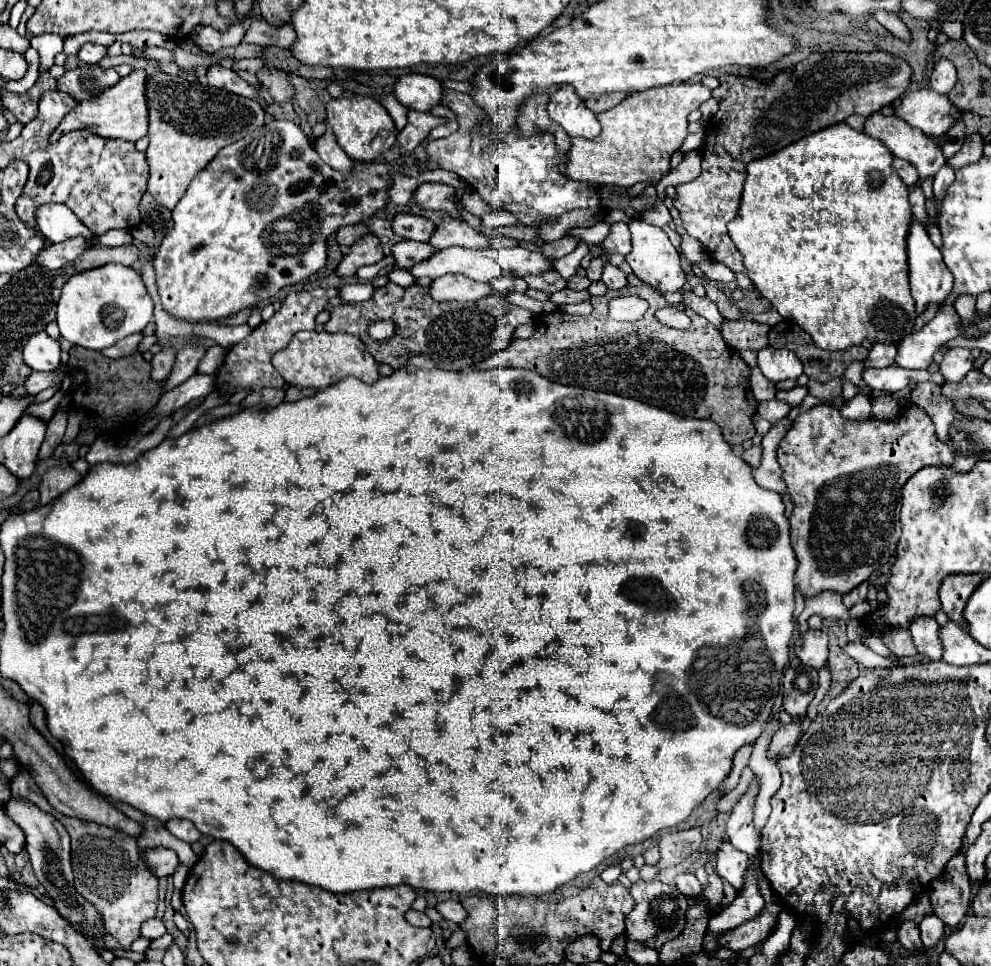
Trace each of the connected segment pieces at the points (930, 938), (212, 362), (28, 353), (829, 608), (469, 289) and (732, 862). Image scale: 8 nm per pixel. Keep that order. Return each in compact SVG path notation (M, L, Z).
M930 915L920 923L920 931L922 931L922 935L920 935L922 945L924 947L936 947L944 935L944 923L936 915Z
M220 345L210 347L210 349L206 351L206 355L204 355L204 359L202 359L200 365L198 365L198 373L214 375L214 373L218 371L218 367L222 365L224 357L226 357L226 349L224 349L224 347L220 347Z
M46 331L36 333L24 345L24 361L34 371L52 371L60 367L60 345Z
M822 591L814 597L806 597L806 607L798 617L800 631L804 631L804 623L808 617L820 615L820 617L832 617L832 619L848 619L848 609L842 603L842 595L834 591Z
M444 275L430 285L430 297L434 297L434 301L480 301L490 291L492 287L488 283L464 275Z
M724 841L716 851L716 873L724 881L728 881L736 891L744 885L744 875L750 865L750 855L742 853L740 849L734 849L728 841Z

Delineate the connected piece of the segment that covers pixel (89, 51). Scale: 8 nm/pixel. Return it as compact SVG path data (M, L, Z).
M86 43L86 45L80 49L80 53L78 53L78 57L80 57L84 63L88 63L88 65L98 63L104 55L106 55L106 47L102 47L102 45L92 45L92 43Z

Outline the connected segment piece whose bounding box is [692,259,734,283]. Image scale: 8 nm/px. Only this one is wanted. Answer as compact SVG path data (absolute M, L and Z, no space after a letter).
M706 259L700 261L700 263L692 263L692 265L698 267L704 273L704 277L708 277L712 281L726 281L726 283L728 281L734 281L734 273L726 265L714 263L713 259Z

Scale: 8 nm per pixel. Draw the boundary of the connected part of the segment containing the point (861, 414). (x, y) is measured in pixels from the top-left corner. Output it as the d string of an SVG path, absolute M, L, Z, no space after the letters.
M856 395L840 407L840 413L842 413L842 417L852 419L852 421L864 421L870 417L870 409L872 409L872 401L862 395Z

